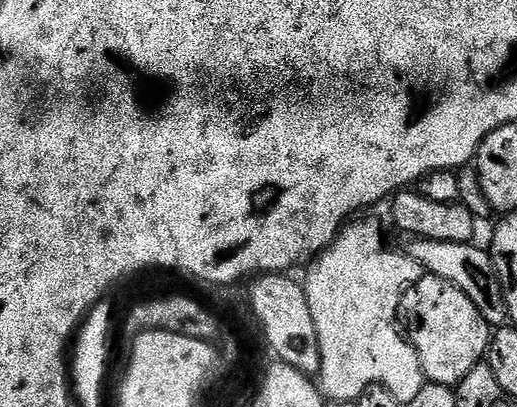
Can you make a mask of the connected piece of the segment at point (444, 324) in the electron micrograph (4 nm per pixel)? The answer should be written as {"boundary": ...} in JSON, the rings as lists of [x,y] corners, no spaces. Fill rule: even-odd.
{"boundary":[[[423,276],[415,286],[407,286],[402,295],[400,322],[414,345],[422,371],[429,381],[457,387],[464,376],[478,366],[490,348],[492,327],[484,320],[480,308],[452,284],[439,278]]]}

